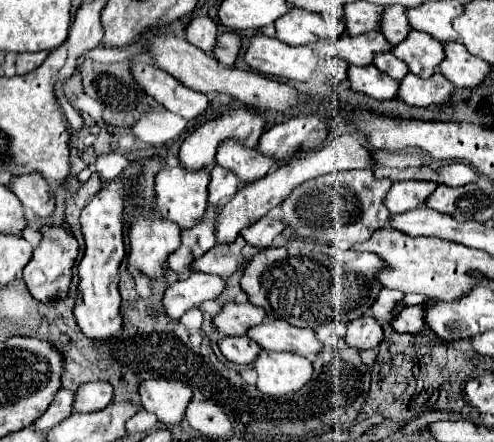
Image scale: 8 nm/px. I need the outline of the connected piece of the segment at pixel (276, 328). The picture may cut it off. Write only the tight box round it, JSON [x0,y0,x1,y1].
[248,320,322,356]

